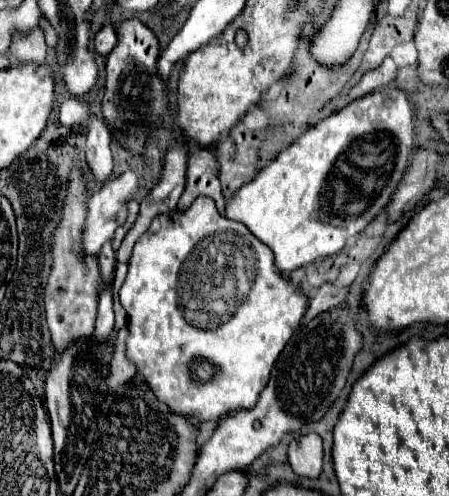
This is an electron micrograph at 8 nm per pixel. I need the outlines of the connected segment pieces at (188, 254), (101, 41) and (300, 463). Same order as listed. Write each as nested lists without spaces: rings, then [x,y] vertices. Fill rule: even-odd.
[[[200,196],[184,212],[174,210],[174,212],[158,214],[152,220],[150,228],[134,244],[134,252],[132,252],[132,258],[128,262],[128,276],[126,276],[126,282],[120,290],[120,302],[128,312],[128,332],[130,332],[128,358],[138,366],[138,374],[148,382],[148,386],[154,390],[158,400],[166,402],[170,406],[170,410],[174,410],[176,414],[184,414],[190,418],[198,418],[200,422],[208,422],[208,420],[226,416],[226,414],[240,410],[240,408],[252,408],[258,402],[260,392],[266,388],[266,382],[270,378],[270,370],[272,370],[276,358],[280,356],[288,338],[300,328],[304,314],[308,310],[308,304],[310,304],[308,300],[310,298],[290,278],[286,278],[286,276],[278,274],[278,270],[274,270],[274,256],[270,254],[268,246],[262,246],[262,242],[258,242],[250,234],[250,230],[246,230],[246,226],[242,226],[242,222],[236,222],[236,220],[230,220],[230,218],[218,214],[218,210],[210,198]],[[194,358],[206,358],[218,368],[216,376],[210,382],[200,382],[200,380],[190,378],[190,362]]]
[[[104,24],[104,28],[94,38],[94,46],[96,46],[96,52],[100,56],[108,56],[112,52],[112,48],[116,46],[116,28],[114,28],[114,24]]]
[[[306,434],[290,442],[288,462],[300,476],[318,478],[322,470],[322,438],[318,434]]]

